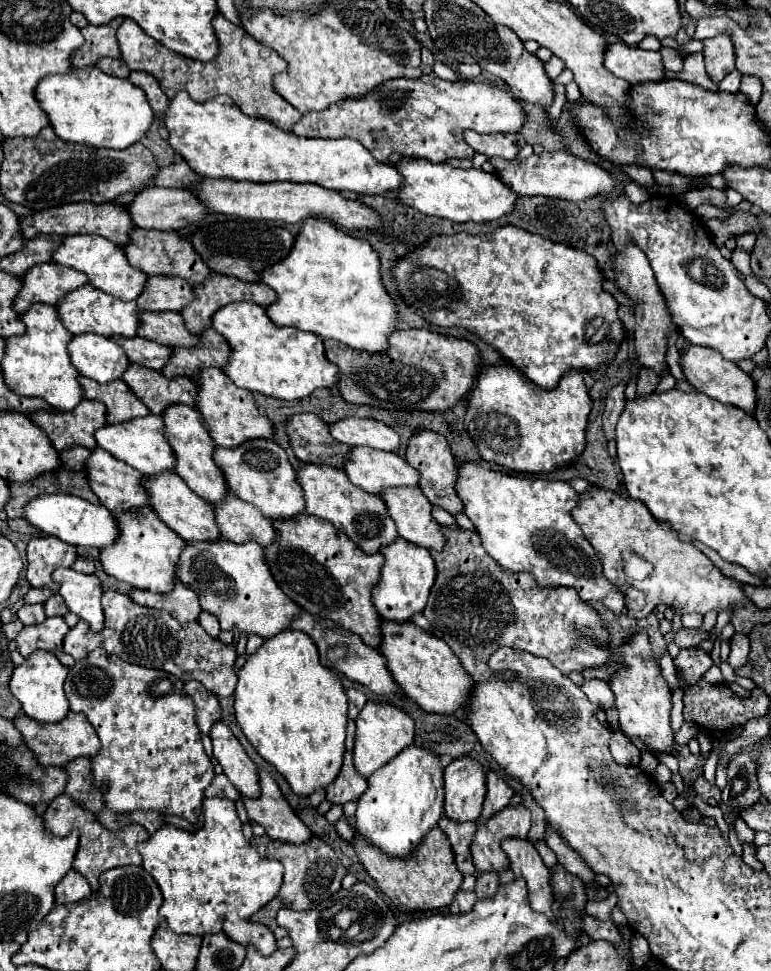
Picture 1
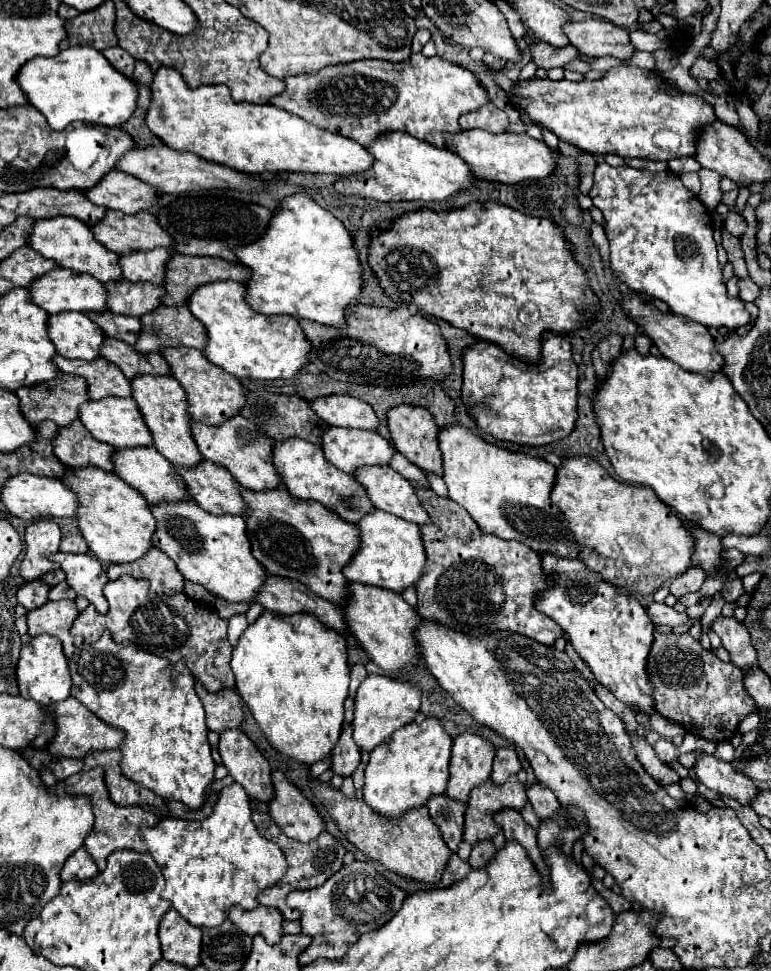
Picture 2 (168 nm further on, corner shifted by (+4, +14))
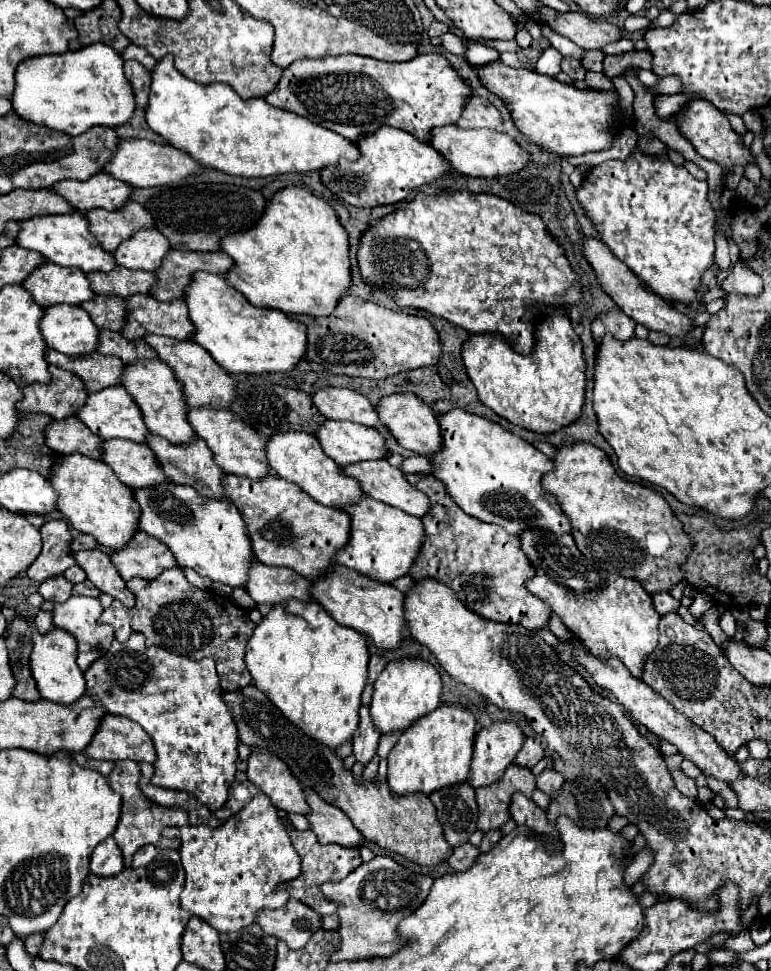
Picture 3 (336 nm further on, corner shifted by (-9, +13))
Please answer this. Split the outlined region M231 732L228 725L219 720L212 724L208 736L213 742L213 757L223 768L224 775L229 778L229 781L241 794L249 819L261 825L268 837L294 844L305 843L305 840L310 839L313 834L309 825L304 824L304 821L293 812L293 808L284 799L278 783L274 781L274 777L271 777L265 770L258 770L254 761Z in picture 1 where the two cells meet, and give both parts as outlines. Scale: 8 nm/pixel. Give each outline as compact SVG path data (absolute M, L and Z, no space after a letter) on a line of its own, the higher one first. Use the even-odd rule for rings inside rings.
M220 720L212 724L208 736L213 742L213 757L241 796L256 798L260 794L258 768L231 732Z
M258 770L260 794L256 798L241 796L252 822L258 823L273 839L294 844L305 843L312 831L309 825L293 812L284 799L278 783L265 770Z

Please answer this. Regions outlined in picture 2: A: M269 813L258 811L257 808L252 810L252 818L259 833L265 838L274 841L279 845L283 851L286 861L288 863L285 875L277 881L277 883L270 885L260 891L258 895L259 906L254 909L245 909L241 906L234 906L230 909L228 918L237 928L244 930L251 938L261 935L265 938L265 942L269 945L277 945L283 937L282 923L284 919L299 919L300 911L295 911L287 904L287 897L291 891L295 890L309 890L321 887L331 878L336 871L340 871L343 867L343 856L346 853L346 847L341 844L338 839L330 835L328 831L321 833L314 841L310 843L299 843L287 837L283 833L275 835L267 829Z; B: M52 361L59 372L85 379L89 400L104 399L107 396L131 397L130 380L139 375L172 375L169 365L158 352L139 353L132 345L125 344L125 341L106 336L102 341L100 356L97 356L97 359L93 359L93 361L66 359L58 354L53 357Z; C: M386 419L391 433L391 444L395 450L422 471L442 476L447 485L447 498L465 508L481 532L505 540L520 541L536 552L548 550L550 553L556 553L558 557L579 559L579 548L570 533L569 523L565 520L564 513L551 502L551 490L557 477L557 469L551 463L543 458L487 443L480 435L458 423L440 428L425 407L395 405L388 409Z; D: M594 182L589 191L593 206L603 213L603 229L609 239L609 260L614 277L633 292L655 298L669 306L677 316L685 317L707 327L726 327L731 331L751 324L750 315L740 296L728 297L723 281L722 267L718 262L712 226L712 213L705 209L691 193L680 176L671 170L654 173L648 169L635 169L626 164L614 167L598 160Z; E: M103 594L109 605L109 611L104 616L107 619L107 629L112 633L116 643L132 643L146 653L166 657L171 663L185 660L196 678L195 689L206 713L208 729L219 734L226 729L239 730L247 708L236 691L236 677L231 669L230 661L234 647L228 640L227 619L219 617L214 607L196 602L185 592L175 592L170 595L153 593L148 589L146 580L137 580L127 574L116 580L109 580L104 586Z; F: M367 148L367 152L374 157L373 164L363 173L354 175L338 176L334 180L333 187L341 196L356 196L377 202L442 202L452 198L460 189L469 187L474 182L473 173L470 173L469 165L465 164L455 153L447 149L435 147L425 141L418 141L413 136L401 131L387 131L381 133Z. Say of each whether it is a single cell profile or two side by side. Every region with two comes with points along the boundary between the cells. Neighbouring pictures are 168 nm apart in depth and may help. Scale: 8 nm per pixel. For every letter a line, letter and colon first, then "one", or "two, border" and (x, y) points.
A: two, border (260, 904), (274, 906), (284, 918)
B: two, border (99, 356), (110, 360), (129, 380)
C: two, border (440, 428), (436, 438), (442, 459), (442, 475)
D: one
E: two, border (196, 681), (206, 690), (210, 691), (228, 687), (235, 688)
F: one

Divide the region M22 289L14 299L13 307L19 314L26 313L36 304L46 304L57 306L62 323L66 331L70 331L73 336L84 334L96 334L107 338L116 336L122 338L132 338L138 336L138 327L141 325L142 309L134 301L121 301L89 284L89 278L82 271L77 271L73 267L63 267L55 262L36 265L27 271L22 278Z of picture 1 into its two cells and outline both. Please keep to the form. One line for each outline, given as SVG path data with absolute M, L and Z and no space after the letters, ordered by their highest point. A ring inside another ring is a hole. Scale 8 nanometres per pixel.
M55 262L36 265L23 276L23 287L14 299L13 307L23 314L36 304L57 306L68 293L87 284L89 278L85 273L73 267L63 267Z
M91 284L82 285L68 293L57 303L57 310L65 330L70 331L73 336L96 334L107 338L132 338L138 336L138 327L141 325L142 309L137 306L136 300L121 301Z

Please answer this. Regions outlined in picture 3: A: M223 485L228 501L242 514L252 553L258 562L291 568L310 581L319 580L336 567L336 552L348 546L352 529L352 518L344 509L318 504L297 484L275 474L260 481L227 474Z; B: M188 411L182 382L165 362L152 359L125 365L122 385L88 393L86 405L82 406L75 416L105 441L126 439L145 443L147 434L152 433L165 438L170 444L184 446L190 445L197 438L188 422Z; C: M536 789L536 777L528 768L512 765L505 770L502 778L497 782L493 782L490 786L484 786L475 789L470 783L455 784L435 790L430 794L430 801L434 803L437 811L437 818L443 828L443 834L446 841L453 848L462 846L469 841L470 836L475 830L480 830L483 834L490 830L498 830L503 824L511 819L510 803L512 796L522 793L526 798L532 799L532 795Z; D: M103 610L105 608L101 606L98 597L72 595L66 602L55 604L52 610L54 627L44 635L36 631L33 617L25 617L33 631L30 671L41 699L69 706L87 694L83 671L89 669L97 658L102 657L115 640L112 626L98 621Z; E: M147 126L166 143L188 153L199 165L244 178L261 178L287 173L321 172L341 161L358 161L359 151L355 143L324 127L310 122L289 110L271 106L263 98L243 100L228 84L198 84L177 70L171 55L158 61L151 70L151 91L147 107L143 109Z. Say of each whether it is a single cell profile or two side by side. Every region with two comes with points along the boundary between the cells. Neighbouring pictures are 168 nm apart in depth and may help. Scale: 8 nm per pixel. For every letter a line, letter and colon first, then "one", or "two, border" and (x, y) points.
A: one
B: two, border (122, 384), (139, 407), (143, 422), (149, 432)
C: two, border (475, 789), (474, 794), (478, 809), (477, 828)
D: two, border (53, 628), (67, 631), (76, 641), (76, 656), (78, 666), (82, 671)
E: one

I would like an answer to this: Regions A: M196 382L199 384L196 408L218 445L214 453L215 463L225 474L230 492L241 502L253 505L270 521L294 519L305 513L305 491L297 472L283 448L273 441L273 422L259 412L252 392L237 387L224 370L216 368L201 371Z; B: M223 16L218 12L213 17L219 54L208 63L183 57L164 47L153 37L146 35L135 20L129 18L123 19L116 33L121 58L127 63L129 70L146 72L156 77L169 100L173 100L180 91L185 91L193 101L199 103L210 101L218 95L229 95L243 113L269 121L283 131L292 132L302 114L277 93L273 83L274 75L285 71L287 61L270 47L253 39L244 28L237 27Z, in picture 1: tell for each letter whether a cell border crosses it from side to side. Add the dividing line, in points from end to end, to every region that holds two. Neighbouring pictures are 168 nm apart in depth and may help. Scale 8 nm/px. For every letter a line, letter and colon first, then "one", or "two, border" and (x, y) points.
A: two, border (272, 441), (255, 438), (232, 448), (218, 448)
B: one

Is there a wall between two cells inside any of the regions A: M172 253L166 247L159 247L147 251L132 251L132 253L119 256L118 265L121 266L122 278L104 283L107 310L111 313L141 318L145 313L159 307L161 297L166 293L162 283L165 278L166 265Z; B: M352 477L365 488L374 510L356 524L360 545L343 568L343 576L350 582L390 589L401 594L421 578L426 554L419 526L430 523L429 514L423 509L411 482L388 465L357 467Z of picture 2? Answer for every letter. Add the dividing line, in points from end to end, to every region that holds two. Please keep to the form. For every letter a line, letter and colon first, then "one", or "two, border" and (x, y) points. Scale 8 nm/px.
A: two, border (122, 278), (131, 282), (146, 280), (161, 285)
B: two, border (374, 508), (376, 507), (390, 514), (400, 516), (410, 522), (414, 522), (418, 526)

